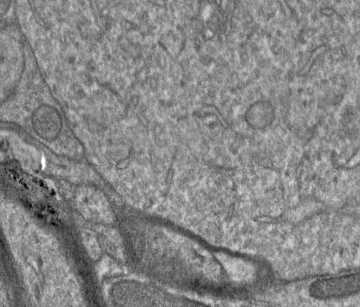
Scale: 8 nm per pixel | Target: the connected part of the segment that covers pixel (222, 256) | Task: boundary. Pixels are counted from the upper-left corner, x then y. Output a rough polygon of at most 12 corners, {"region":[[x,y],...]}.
{"region":[[221,249],[213,251],[229,282],[255,280],[261,262]]}

